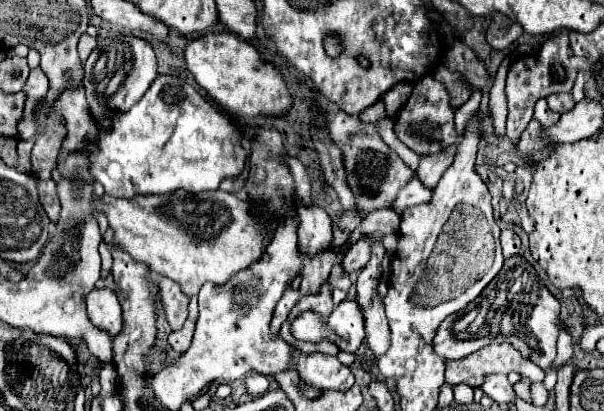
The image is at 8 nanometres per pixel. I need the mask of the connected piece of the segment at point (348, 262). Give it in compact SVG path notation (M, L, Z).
M358 239L346 253L344 253L344 259L342 259L342 269L344 273L354 273L354 271L360 271L366 267L368 263L368 257L370 257L370 245L366 239Z

